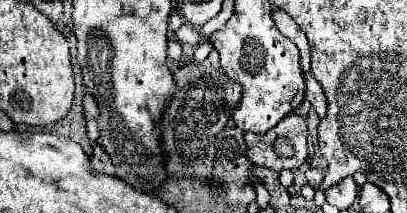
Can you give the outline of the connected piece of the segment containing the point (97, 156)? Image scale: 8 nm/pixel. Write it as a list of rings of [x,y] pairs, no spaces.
[[[92,143],[90,163],[92,163],[92,169],[94,169],[94,171],[106,173],[106,175],[112,175],[112,173],[114,173],[114,165],[110,163],[110,157],[106,155],[106,151],[102,151],[102,147],[100,147],[98,143]]]

